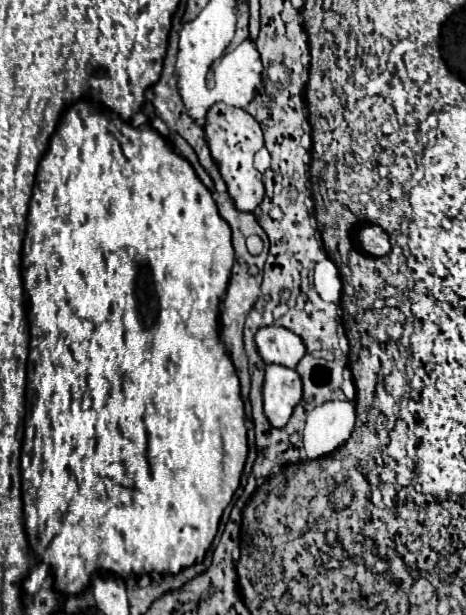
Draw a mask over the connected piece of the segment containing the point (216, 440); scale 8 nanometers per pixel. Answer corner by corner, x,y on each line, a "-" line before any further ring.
78,101
64,113
64,117
62,117
52,141
50,141
50,147
40,161
40,169
38,169
36,185
34,185
34,195
32,195
30,209
28,209
28,233
24,237
24,247
22,247
22,281
24,281
24,293
28,299
28,323
30,323
30,337
32,337
30,339
30,355
28,355
28,375
26,375
26,381
28,381
26,383
26,425
24,425
24,443
22,443
22,459
20,459
22,511
24,511
24,527
26,527
26,535
28,535
34,559
38,563
46,563
50,567
52,577
54,577
54,589
58,593
64,593
66,597
82,595
92,585
92,579
96,575
114,575
124,581
138,579
142,575
152,575
152,573
178,575
186,567
192,567
192,565
204,561
206,551
210,549
212,539
218,533
222,513
228,507
228,503
232,501
236,489
240,487
240,477
242,477
246,457
248,457
248,429
246,429
246,413
244,413
244,401
242,401
242,393
240,393
240,381
238,381
232,357
226,351
226,347
220,339
220,331
218,331
218,307
220,307
220,299
224,297
224,289
228,285
232,263
234,263
234,249
232,249
232,241
230,241
228,223
218,215
218,209
216,209
216,203
214,203
210,191
200,183
200,179
196,177
190,163
182,155
178,155
176,149
166,139
162,139
150,125
136,129
132,125
122,123
110,111
104,111
98,105
88,103
88,101

